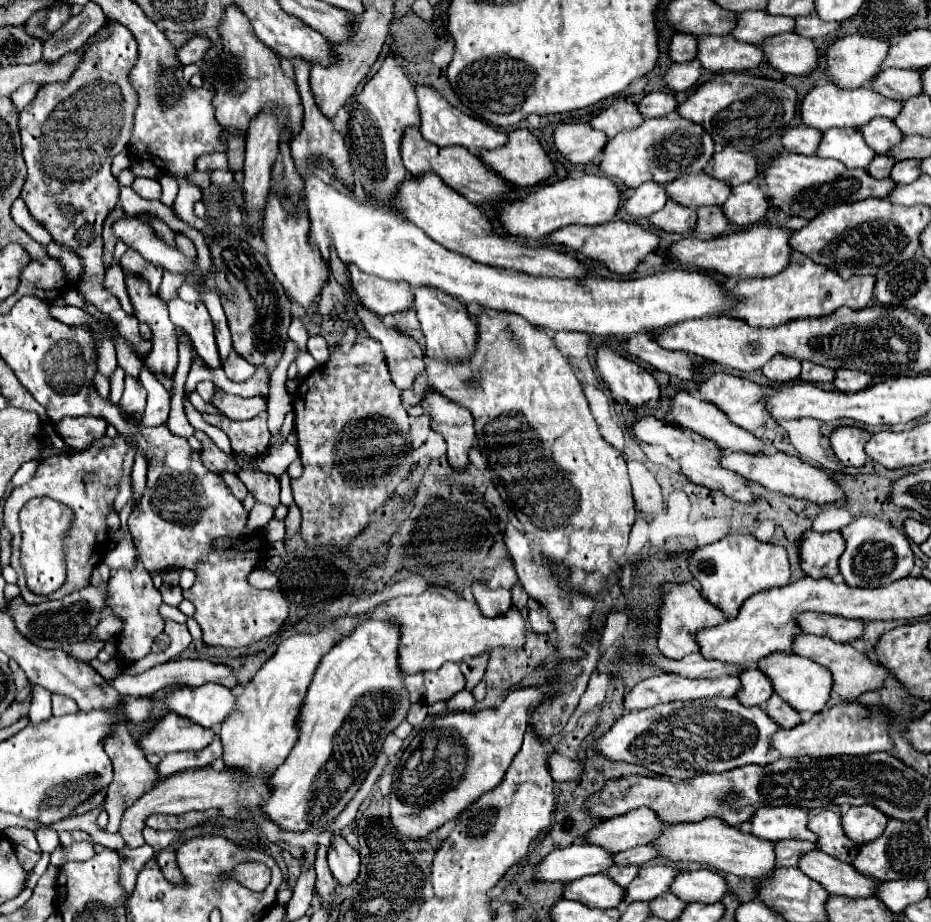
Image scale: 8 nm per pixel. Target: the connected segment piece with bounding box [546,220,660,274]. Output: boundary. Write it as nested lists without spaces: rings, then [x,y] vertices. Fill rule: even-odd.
[[[614,220],[608,224],[600,226],[566,226],[562,230],[556,230],[546,238],[546,244],[562,244],[570,250],[582,252],[586,258],[598,260],[606,264],[612,272],[616,274],[630,274],[646,260],[648,254],[656,252],[660,246],[660,234],[652,228],[642,228],[640,224],[634,222],[624,222],[624,220]]]

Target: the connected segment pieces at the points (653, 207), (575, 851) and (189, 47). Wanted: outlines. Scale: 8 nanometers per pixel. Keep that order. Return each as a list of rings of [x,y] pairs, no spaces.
[[[646,182],[642,186],[638,186],[630,198],[626,200],[626,212],[634,218],[638,216],[650,216],[654,212],[658,212],[660,208],[664,208],[664,204],[668,202],[668,194],[666,194],[666,184],[658,184],[658,182]]]
[[[588,842],[558,848],[548,854],[536,870],[536,880],[544,882],[572,882],[590,874],[600,874],[614,866],[614,854],[604,846],[592,846]]]
[[[194,36],[192,40],[188,40],[188,44],[184,44],[178,50],[178,60],[182,64],[198,64],[198,62],[204,60],[204,54],[208,52],[208,46],[212,46],[212,42],[208,38]]]

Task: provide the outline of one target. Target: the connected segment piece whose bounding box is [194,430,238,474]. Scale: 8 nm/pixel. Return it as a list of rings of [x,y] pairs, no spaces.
[[[196,430],[194,432],[194,436],[202,442],[202,446],[204,446],[204,450],[202,450],[202,462],[208,466],[208,468],[212,468],[212,472],[224,472],[224,470],[228,470],[228,472],[238,472],[238,464],[232,460],[232,458],[228,458],[214,442],[212,442],[212,438],[208,438],[204,432],[200,432],[200,430]]]

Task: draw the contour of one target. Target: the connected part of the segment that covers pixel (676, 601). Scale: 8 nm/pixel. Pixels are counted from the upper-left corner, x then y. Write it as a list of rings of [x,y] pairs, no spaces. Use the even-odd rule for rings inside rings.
[[[668,584],[664,590],[662,598],[662,608],[660,608],[660,632],[658,632],[658,648],[666,658],[680,660],[688,654],[698,652],[698,642],[696,634],[702,628],[718,626],[720,622],[726,622],[726,616],[712,606],[694,584]]]

